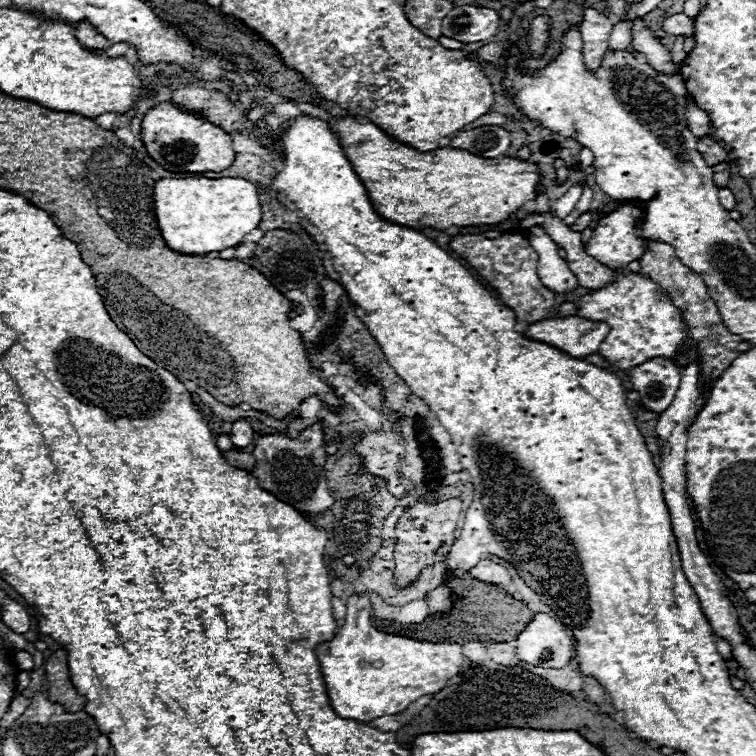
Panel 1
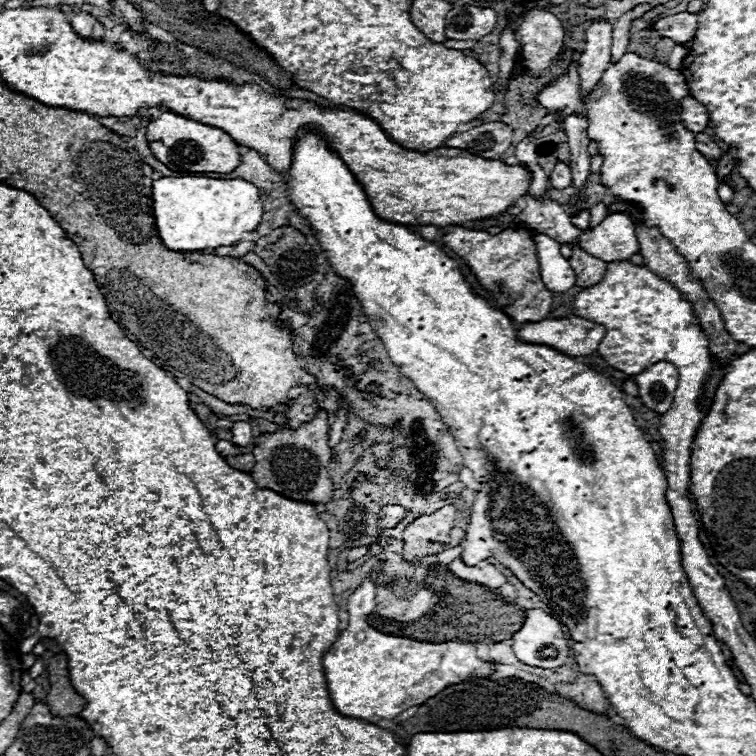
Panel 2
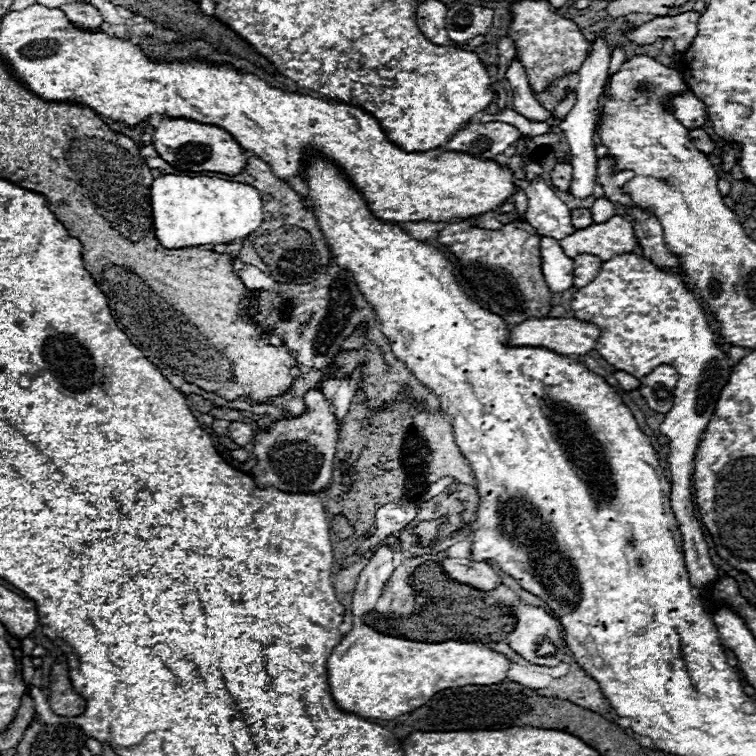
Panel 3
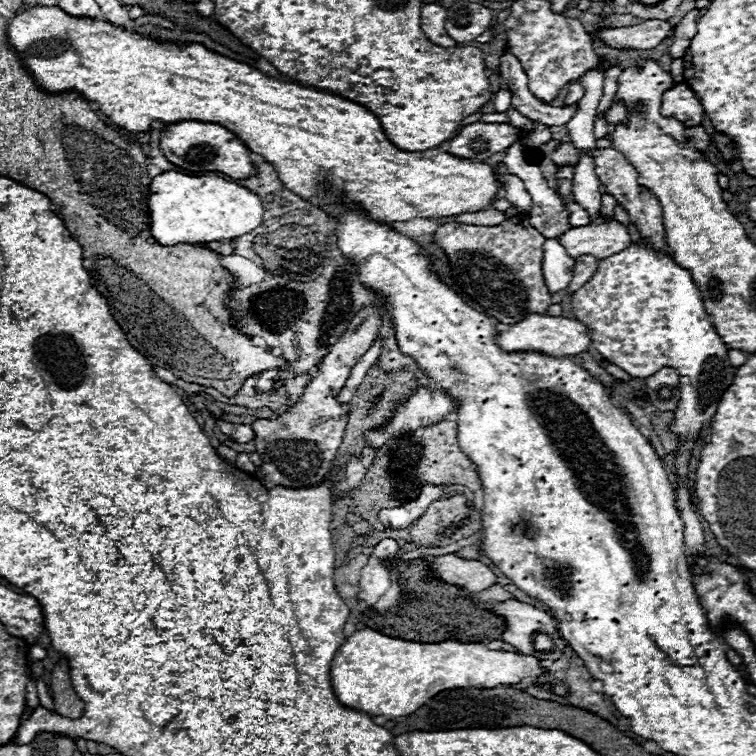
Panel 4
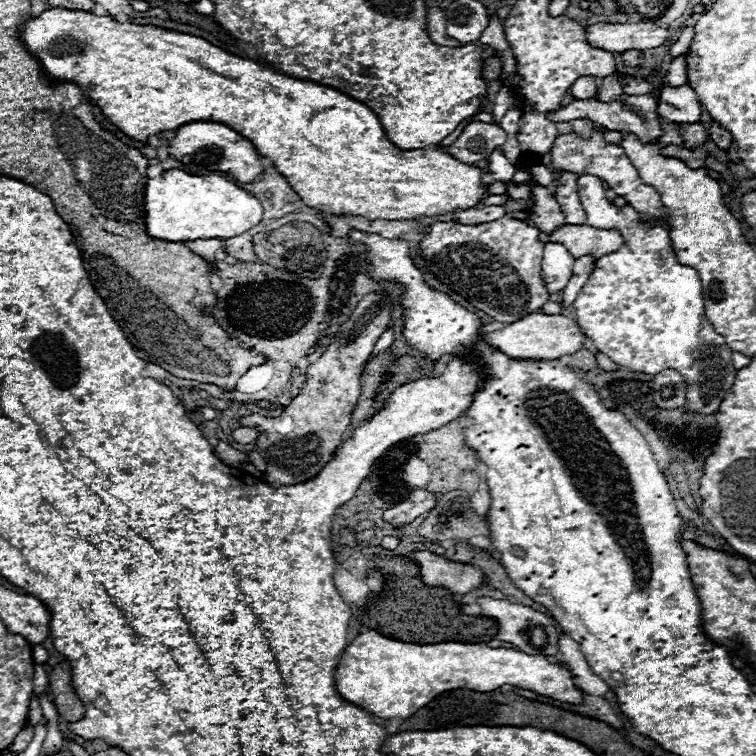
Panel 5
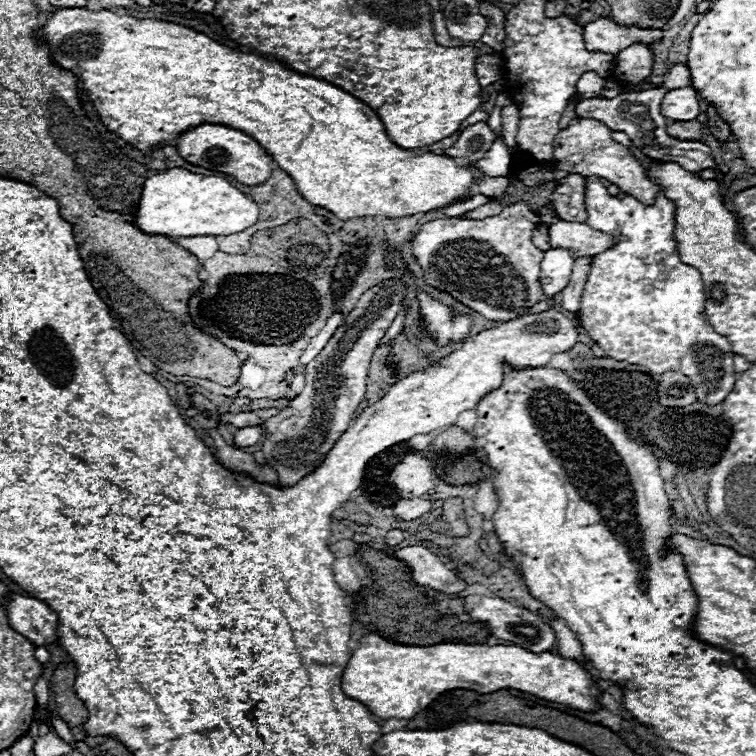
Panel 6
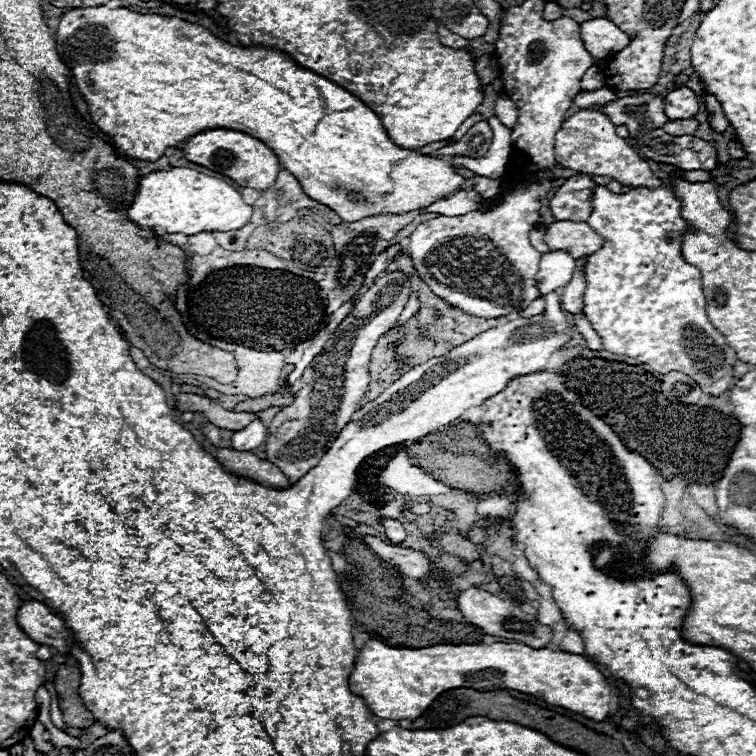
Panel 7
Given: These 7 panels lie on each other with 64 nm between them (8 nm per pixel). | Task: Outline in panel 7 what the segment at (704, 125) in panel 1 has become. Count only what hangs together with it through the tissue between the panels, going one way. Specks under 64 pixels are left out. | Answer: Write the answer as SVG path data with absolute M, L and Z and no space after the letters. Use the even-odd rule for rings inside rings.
M678 88L664 98L664 110L670 120L692 118L698 112L698 98L690 88Z

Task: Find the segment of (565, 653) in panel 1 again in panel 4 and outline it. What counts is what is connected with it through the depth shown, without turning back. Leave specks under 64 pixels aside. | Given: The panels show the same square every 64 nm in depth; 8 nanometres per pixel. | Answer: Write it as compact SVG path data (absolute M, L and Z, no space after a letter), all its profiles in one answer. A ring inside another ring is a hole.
M506 600L506 602L496 602L488 606L488 610L500 614L506 622L506 630L502 634L502 640L512 644L520 654L530 654L536 656L538 660L558 660L562 656L564 648L564 638L558 630L558 622L544 610L538 610L530 604L518 602L518 600ZM536 632L544 632L552 638L554 648L546 652L538 652L532 646L532 636Z

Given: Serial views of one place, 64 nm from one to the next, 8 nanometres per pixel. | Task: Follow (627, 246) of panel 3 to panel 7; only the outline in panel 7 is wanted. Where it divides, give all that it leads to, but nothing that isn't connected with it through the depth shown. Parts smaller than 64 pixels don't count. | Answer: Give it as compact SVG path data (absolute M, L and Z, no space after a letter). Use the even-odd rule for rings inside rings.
M552 222L546 228L544 242L550 250L566 250L572 258L586 258L594 254L602 244L604 238L596 234L586 222Z

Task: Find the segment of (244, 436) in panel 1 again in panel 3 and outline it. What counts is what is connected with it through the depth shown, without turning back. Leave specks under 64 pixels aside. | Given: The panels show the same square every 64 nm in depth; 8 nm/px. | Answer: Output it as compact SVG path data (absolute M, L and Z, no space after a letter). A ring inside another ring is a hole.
M232 422L232 424L228 426L228 434L230 434L230 438L232 438L238 446L244 446L244 444L252 442L252 438L254 438L252 426L250 426L250 424L244 424L244 422Z

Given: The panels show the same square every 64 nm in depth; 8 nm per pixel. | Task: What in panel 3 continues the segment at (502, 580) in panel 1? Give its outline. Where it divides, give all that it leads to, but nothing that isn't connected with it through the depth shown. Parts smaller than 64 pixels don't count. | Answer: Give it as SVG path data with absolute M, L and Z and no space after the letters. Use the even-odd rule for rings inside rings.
M444 558L442 562L444 574L456 582L464 582L468 586L476 586L476 590L492 590L502 584L500 576L486 562L472 562L466 558Z

